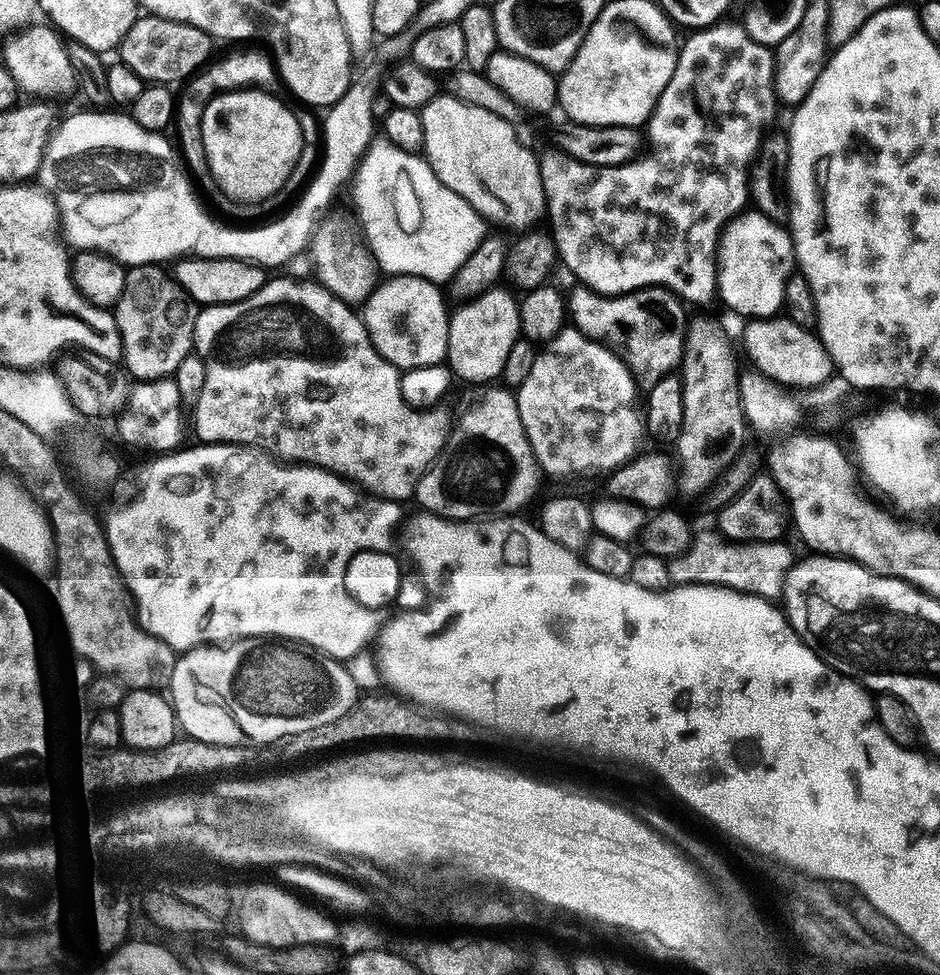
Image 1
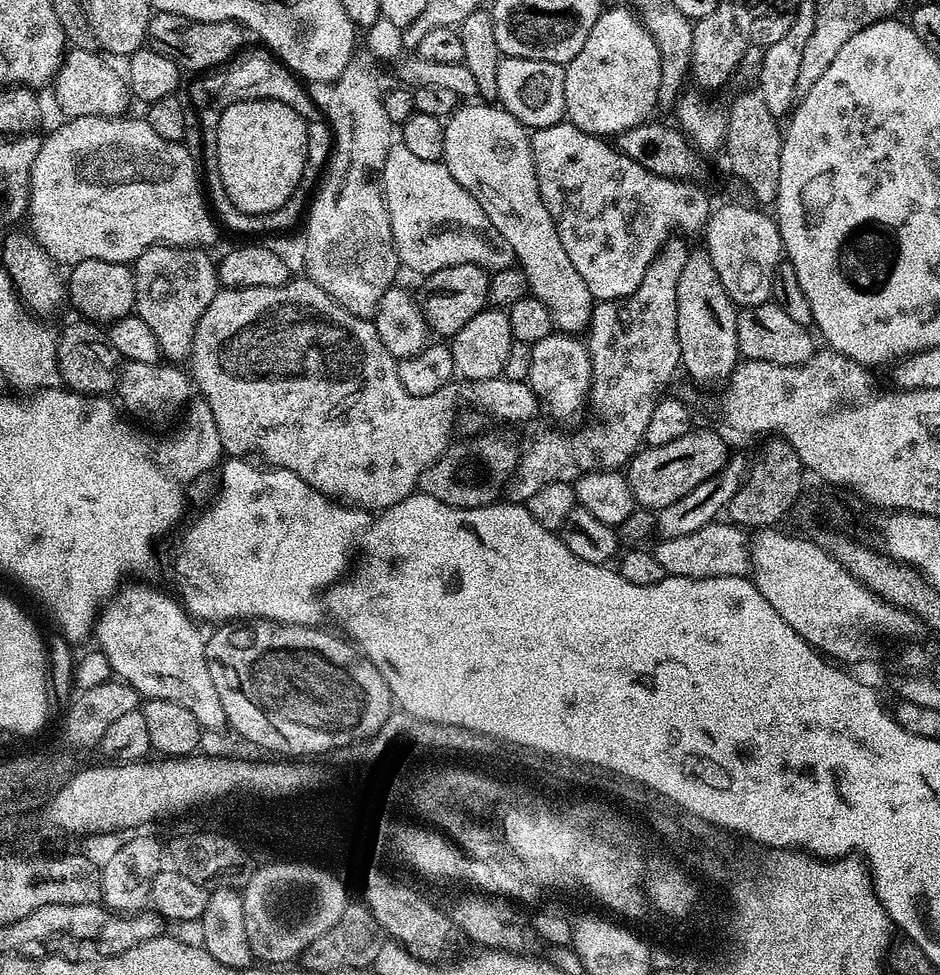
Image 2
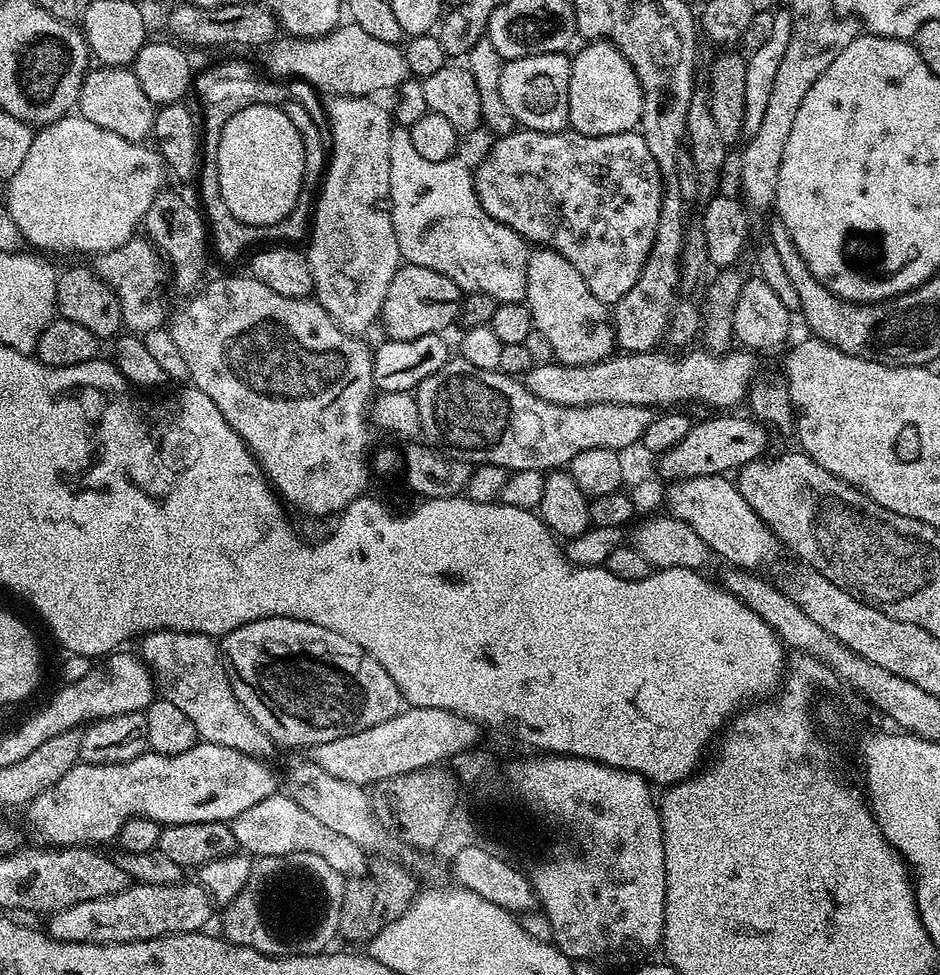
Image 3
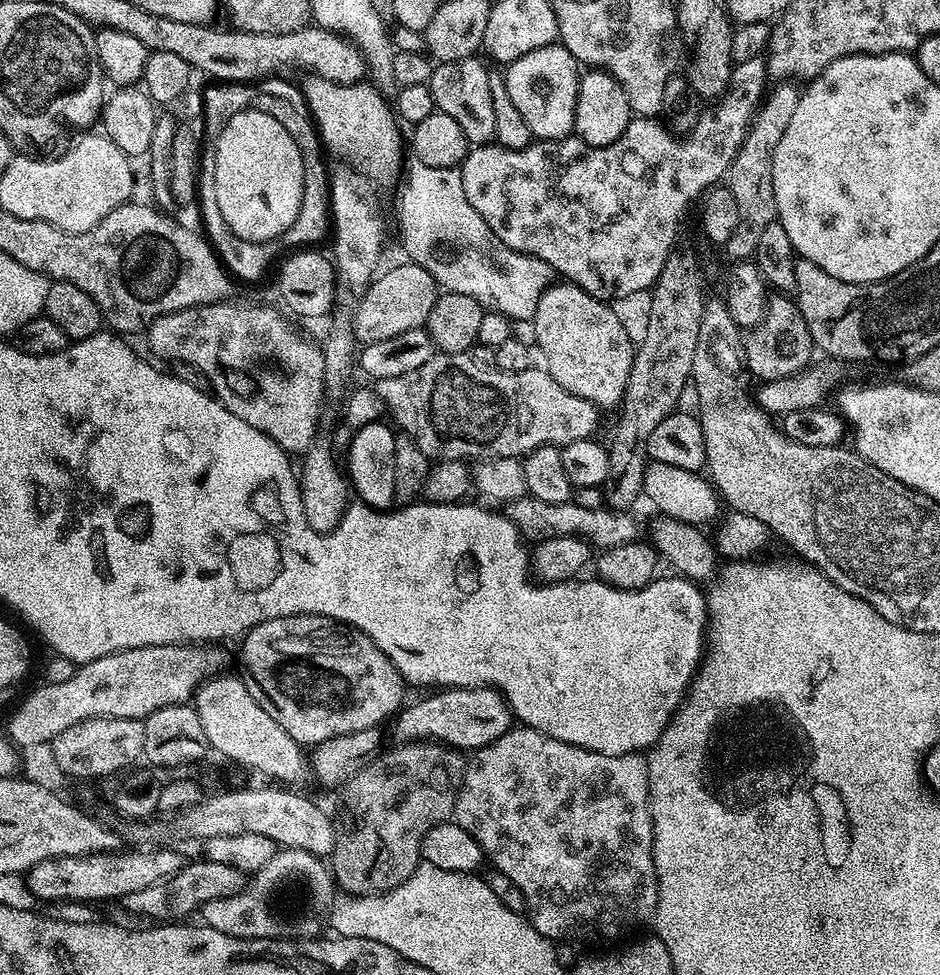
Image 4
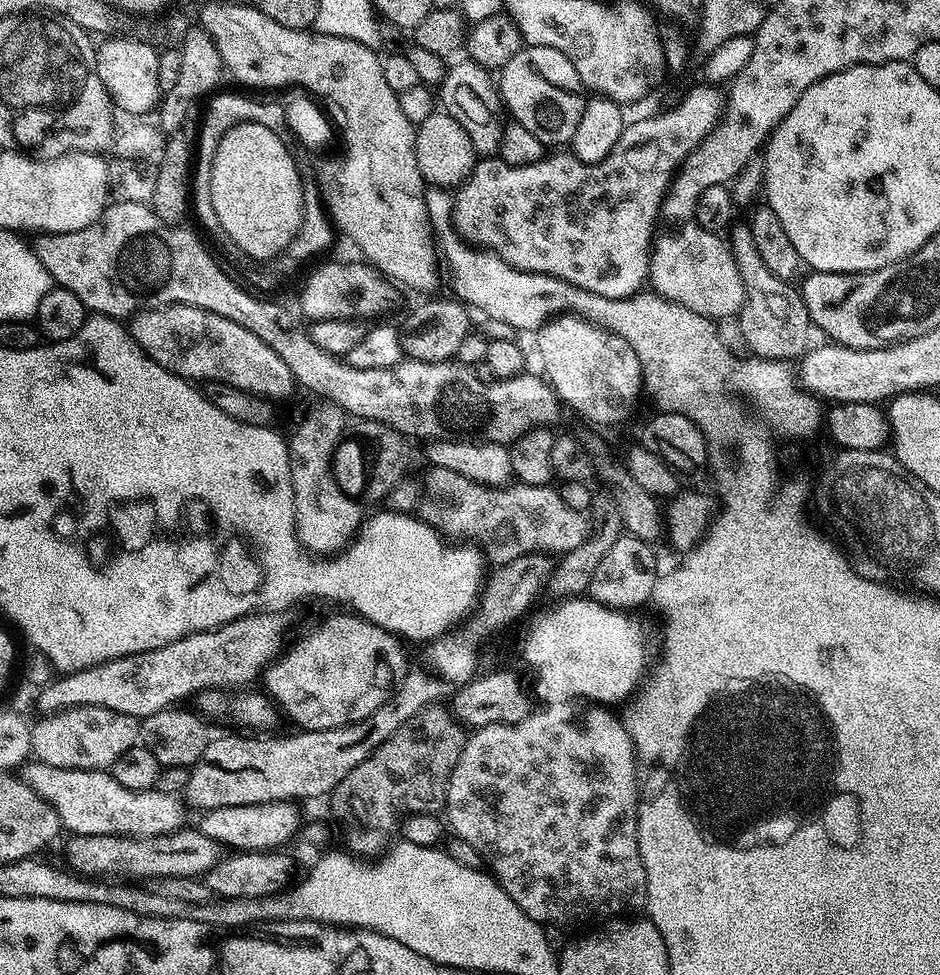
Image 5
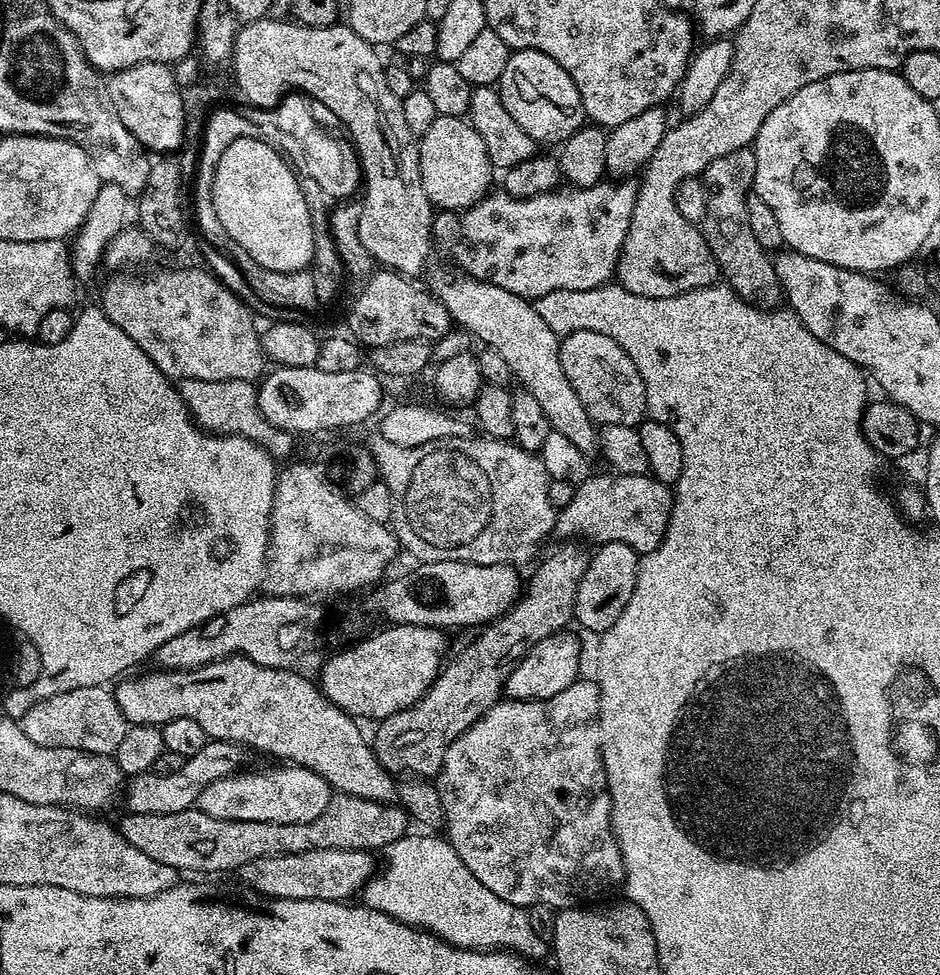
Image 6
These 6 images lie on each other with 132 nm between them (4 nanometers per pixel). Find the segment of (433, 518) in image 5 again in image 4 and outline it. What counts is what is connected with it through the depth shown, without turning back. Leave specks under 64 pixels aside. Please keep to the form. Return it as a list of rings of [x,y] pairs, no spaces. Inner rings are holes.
[[[524,495],[520,500],[507,505],[506,515],[514,522],[514,526],[520,531],[525,541],[535,542],[546,538],[558,538],[559,536],[581,536],[588,541],[593,549],[603,550],[629,544],[631,540],[640,536],[640,528],[632,517],[631,511],[613,512],[605,506],[598,510],[586,510],[574,502],[566,504],[551,504],[535,500],[532,496]]]

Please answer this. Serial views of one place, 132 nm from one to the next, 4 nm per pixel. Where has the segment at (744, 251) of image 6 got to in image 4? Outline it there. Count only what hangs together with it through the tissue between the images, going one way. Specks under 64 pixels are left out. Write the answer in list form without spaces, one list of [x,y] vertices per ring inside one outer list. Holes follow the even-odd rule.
[[[769,295],[764,317],[747,333],[742,351],[747,371],[751,375],[753,372],[760,382],[793,376],[795,372],[809,367],[811,360],[808,359],[811,358],[812,352],[814,353],[814,345],[800,307],[791,295]]]

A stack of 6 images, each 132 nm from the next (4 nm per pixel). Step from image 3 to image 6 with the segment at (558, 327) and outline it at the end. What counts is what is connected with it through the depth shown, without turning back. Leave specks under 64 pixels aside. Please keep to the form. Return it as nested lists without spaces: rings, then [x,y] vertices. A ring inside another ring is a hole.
[[[594,330],[571,332],[561,339],[560,357],[562,370],[566,370],[570,386],[574,386],[574,394],[578,394],[582,406],[586,406],[586,414],[590,414],[597,425],[613,424],[634,428],[645,419],[648,399],[642,374],[638,374],[638,366],[630,362],[630,354],[626,354],[626,350],[622,350],[614,338]]]

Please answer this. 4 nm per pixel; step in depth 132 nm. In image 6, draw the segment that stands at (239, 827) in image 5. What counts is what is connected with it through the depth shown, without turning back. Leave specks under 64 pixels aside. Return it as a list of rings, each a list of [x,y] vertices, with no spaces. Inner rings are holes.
[[[285,763],[276,767],[280,768],[260,768],[257,772],[241,770],[222,778],[202,790],[195,807],[214,818],[242,822],[301,824],[318,818],[334,795],[334,789],[326,782],[326,778],[314,774],[314,770],[309,768],[299,768],[296,764]]]

